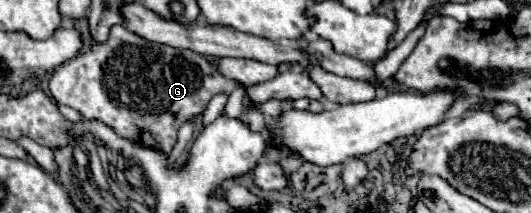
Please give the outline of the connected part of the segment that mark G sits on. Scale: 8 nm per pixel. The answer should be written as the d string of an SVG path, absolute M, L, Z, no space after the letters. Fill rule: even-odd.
M124 26L110 28L106 42L84 48L50 78L50 92L58 104L108 124L122 138L160 146L166 154L172 152L178 128L186 120L200 116L212 96L230 94L236 86L238 82L224 78L206 56L144 40Z

